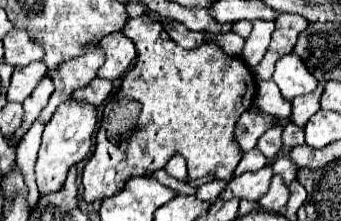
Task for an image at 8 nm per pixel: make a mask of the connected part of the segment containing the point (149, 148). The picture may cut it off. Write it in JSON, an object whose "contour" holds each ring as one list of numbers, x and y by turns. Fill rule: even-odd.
{"contour":[[128,19,122,33,136,45,136,63,124,75,118,93,104,103,100,129,96,133,96,149,82,171,84,199,92,203,96,199,106,199,118,193,128,179,134,175,150,175,152,171,162,169,176,153,188,157,190,179,214,173,216,179,230,181,238,161,242,159,242,151,234,139,234,125,238,117,250,109,256,93,256,79,252,69,240,57,224,55,222,49,214,43,202,43,202,47,194,51,178,47,156,19]]}

